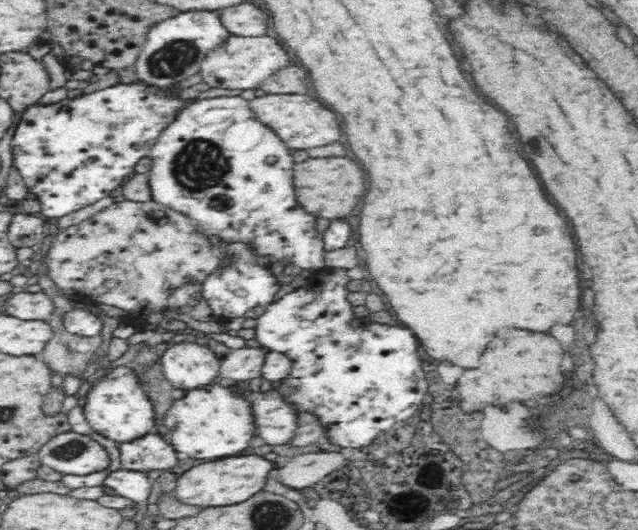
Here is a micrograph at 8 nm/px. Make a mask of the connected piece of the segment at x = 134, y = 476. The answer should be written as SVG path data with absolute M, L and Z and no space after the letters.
M115 470L107 474L103 480L103 486L111 490L113 494L118 494L137 503L146 504L149 492L152 490L153 480L149 480L141 472L129 472L129 470Z

